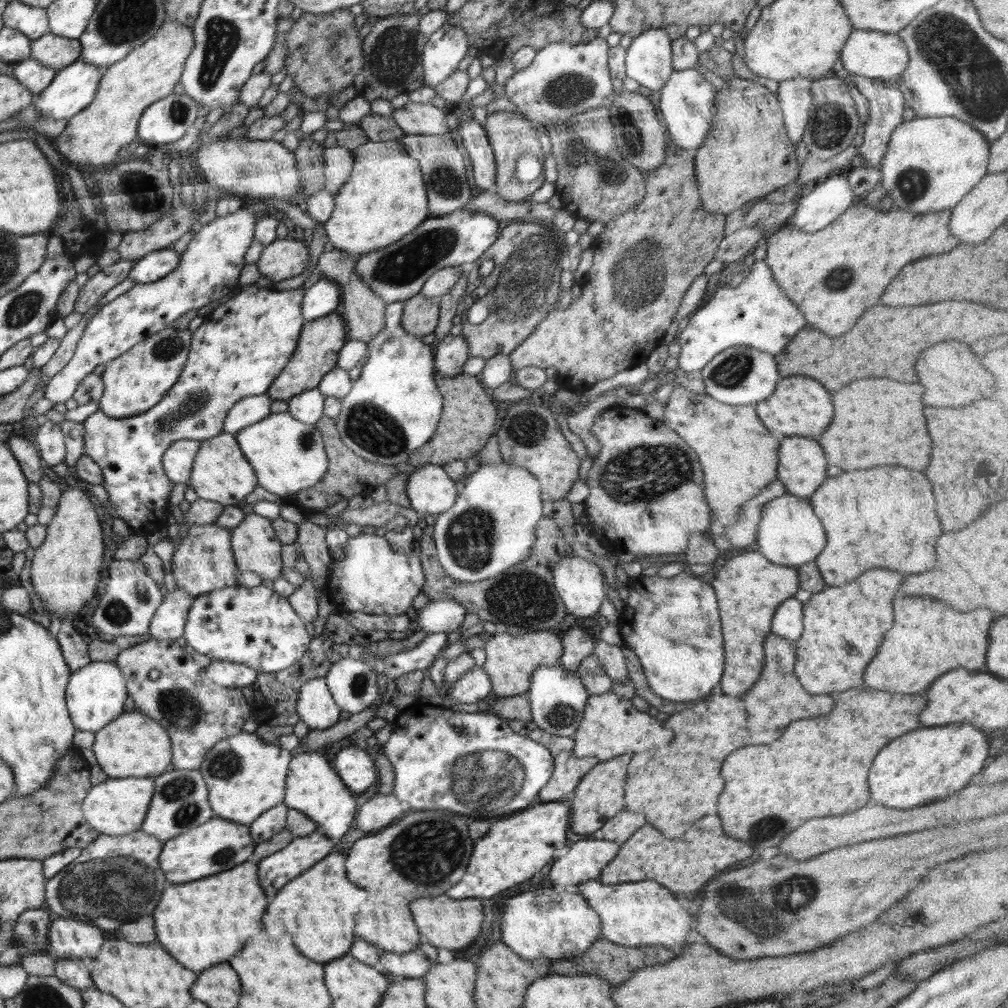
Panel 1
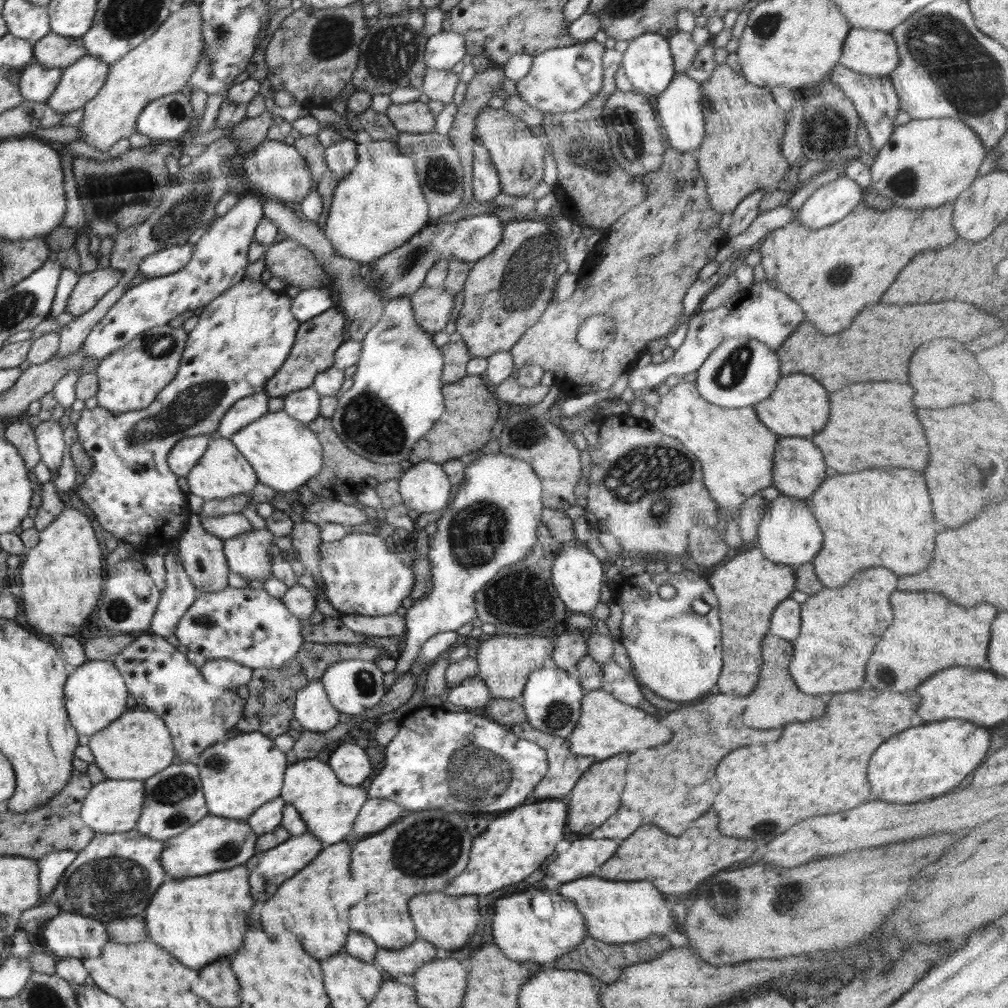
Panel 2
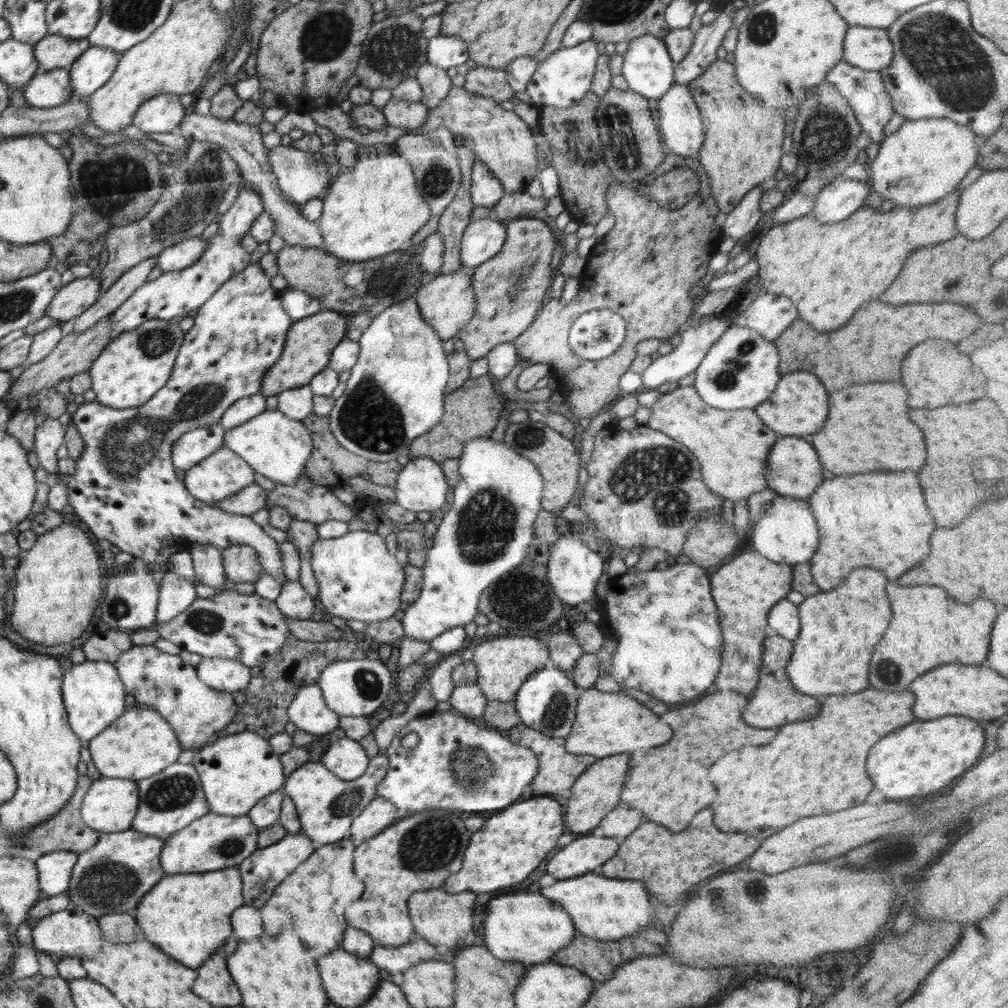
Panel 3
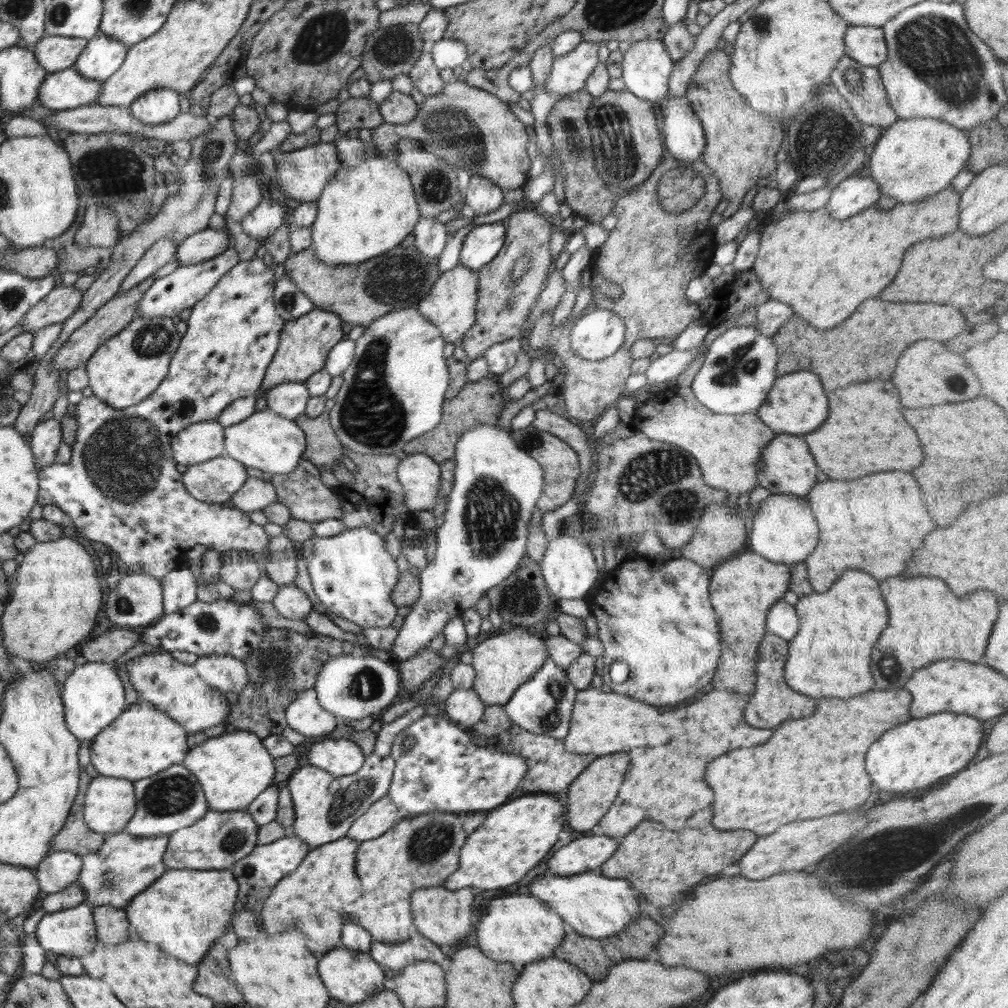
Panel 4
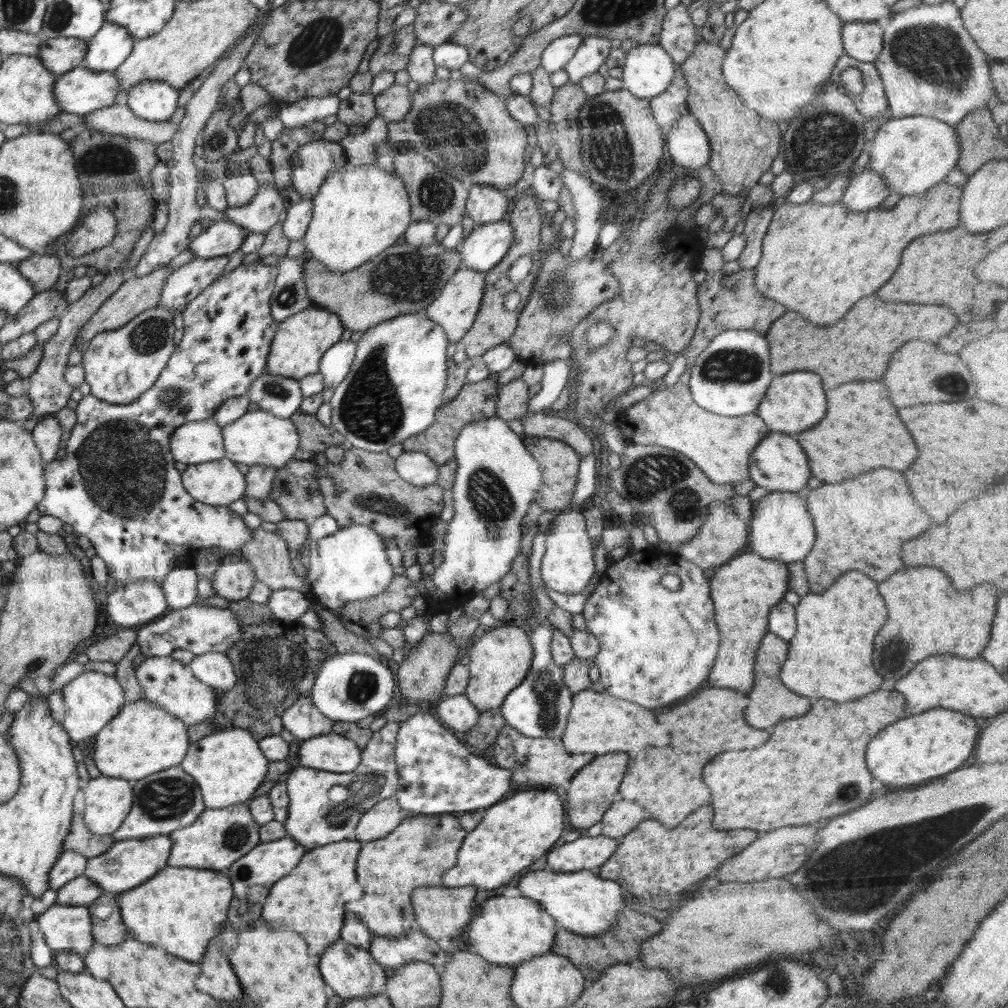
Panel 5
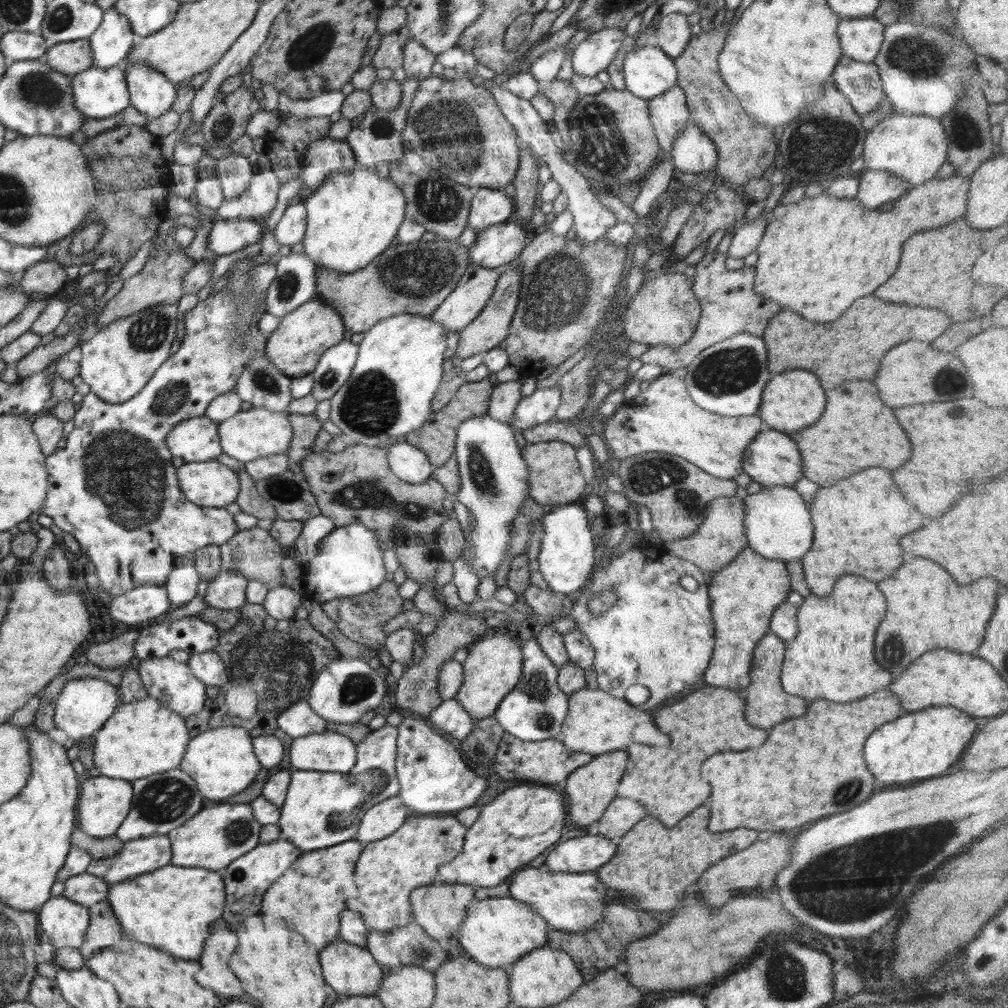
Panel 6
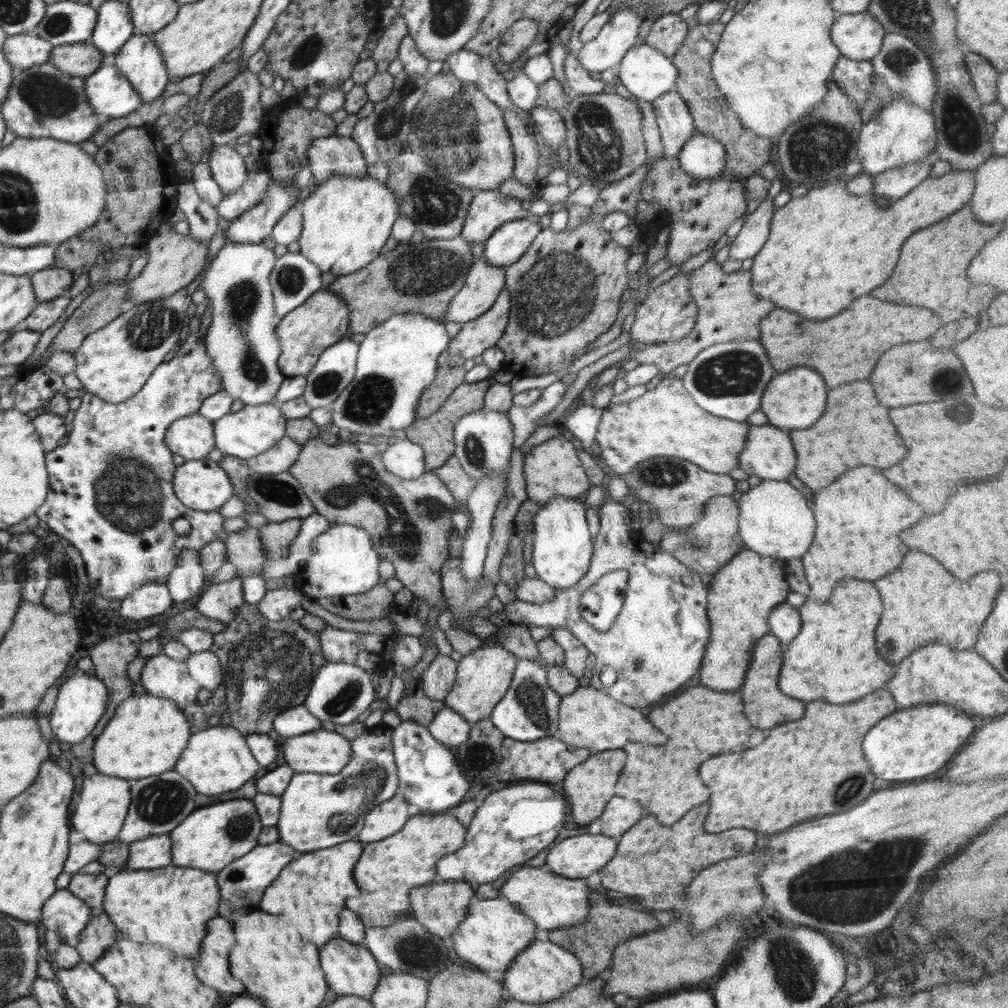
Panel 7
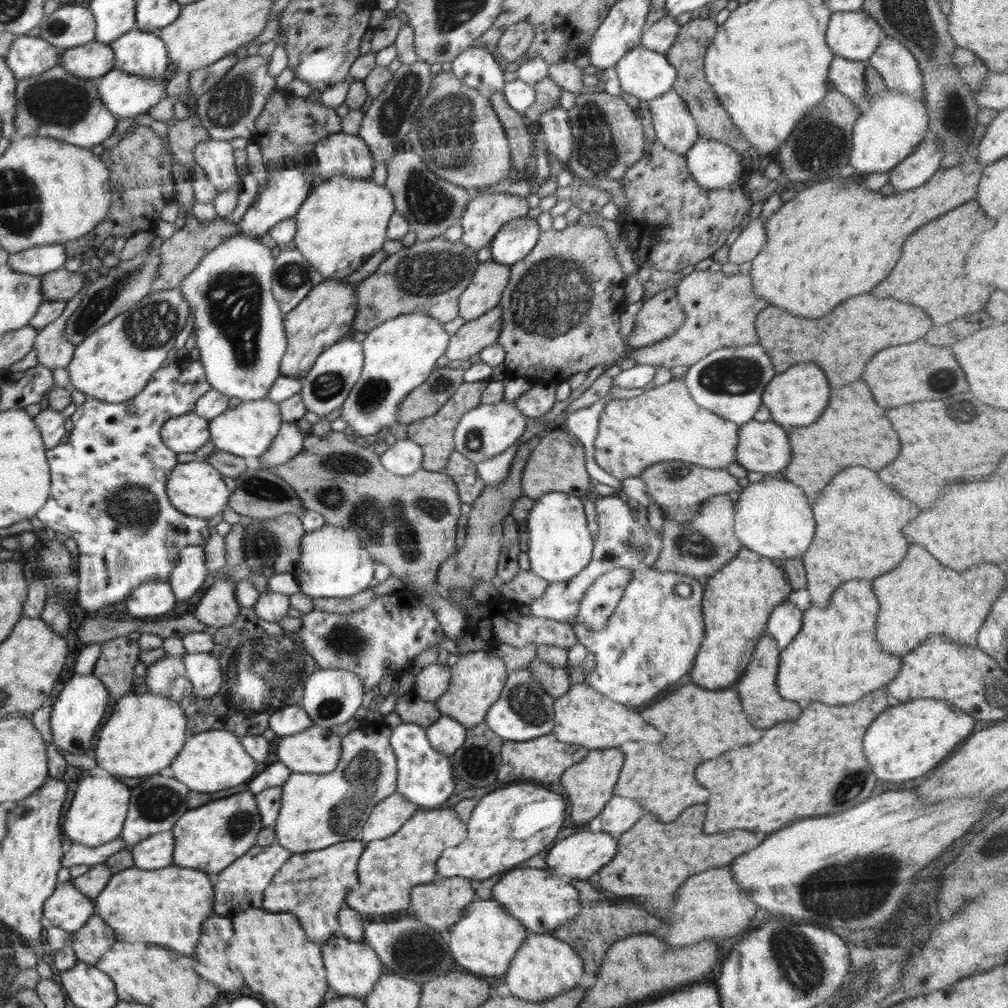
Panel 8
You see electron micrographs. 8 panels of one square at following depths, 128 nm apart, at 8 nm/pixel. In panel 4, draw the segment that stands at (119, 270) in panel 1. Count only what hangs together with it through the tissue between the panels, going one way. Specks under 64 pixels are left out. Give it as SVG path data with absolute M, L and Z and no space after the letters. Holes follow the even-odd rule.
M72 285L54 287L38 304L35 304L21 320L25 332L38 331L52 324L64 322L72 316L80 304L83 291Z

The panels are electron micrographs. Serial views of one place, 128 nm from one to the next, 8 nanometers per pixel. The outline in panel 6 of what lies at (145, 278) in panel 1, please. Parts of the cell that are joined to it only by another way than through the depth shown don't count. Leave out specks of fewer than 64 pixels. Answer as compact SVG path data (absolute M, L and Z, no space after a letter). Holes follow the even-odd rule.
M254 219L214 221L207 242L210 254L232 254L246 246L258 243L264 234L264 226L266 226L266 221Z

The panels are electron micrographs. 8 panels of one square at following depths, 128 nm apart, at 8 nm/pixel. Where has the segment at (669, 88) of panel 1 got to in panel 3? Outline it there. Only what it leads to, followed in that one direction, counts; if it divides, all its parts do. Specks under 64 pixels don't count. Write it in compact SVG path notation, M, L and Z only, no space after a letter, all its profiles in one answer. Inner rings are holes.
M674 83L666 94L658 99L658 112L660 114L659 132L666 151L678 156L697 156L705 139L705 131L699 108L687 85Z

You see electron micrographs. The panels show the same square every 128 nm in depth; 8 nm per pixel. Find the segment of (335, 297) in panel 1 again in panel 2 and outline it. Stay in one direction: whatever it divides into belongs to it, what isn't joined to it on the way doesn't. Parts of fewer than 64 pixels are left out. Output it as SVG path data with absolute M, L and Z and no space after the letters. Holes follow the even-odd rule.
M308 288L292 291L291 311L301 323L332 309L332 292L328 288Z

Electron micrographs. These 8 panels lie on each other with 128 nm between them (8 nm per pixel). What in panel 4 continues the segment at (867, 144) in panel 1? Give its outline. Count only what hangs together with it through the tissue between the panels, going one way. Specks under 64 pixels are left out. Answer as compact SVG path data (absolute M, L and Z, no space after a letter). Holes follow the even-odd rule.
M844 55L830 73L829 83L847 100L856 118L863 125L882 128L897 121L897 114L889 105L885 86L875 66L864 66ZM845 70L855 70L860 75L862 90L854 94L844 80Z

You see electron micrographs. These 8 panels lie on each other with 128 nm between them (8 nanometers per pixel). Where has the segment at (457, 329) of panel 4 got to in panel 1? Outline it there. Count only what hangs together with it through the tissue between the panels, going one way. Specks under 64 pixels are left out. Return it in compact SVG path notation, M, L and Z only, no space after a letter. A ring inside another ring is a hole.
M422 293L415 294L404 301L400 326L412 336L424 337L434 333L439 321L439 303L440 301Z

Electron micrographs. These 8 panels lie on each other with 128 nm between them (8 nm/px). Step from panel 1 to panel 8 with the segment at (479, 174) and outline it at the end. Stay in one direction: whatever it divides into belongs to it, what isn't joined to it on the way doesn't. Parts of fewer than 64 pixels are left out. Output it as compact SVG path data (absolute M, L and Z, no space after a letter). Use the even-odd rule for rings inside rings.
M502 191L472 195L461 216L461 241L475 252L489 246L507 222L527 216L528 205L525 198Z

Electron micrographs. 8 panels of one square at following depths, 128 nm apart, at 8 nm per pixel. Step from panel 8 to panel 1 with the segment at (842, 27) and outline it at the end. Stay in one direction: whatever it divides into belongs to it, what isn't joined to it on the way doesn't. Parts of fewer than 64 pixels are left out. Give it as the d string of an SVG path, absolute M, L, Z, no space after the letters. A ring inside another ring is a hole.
M853 29L842 47L839 59L850 74L894 82L899 80L908 66L909 54L897 33Z

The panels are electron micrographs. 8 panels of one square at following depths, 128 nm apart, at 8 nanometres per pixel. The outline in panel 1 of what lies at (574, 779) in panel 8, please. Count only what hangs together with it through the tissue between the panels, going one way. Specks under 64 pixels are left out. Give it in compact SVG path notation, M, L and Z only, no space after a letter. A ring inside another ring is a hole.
M630 754L600 762L586 773L573 790L571 830L578 835L589 836L600 830L612 816L616 816L624 808L624 782L626 782L626 766L630 762Z

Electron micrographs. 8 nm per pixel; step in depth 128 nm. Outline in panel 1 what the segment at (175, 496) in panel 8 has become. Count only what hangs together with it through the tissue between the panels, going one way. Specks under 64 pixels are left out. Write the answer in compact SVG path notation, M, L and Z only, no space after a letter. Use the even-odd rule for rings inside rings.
M222 431L218 436L201 441L194 458L191 476L186 482L199 498L214 501L224 506L237 506L256 486L254 470L239 447L235 434Z

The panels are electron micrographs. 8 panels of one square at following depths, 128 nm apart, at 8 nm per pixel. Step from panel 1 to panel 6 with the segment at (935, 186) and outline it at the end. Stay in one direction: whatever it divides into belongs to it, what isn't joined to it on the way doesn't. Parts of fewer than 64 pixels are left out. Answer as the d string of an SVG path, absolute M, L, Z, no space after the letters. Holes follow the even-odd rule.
M893 111L867 132L862 157L865 169L894 173L912 187L937 178L936 172L947 160L948 141L939 119L927 114Z

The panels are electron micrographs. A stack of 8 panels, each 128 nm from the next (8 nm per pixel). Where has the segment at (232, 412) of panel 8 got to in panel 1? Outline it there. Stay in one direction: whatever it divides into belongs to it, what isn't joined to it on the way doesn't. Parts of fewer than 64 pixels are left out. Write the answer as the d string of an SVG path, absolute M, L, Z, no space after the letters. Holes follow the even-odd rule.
M288 411L270 413L264 420L235 434L241 451L262 486L283 499L292 500L301 490L313 487L328 470L321 432L315 425L296 420Z

